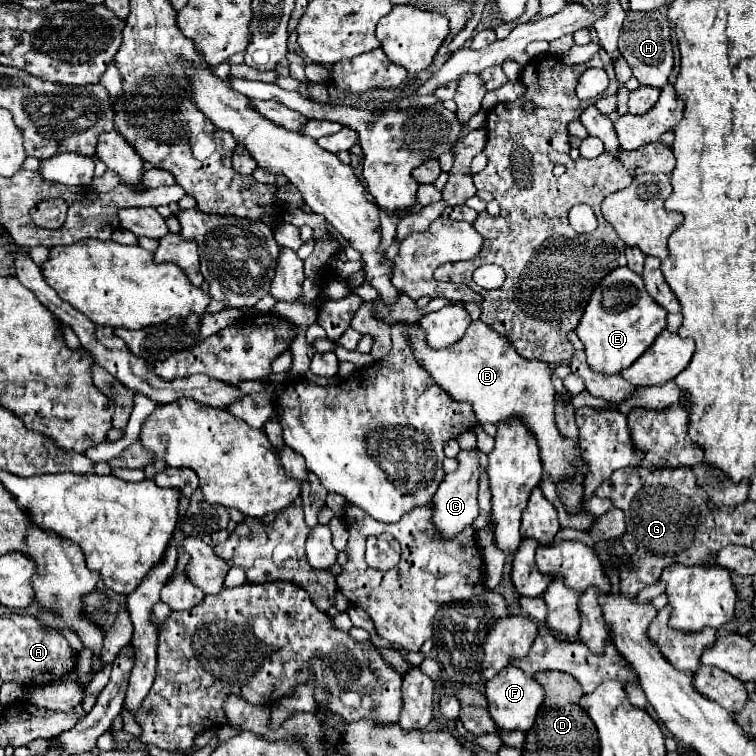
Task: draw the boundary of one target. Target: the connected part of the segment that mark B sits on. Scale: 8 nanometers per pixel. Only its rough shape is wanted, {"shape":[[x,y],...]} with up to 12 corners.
{"shape":[[481,320],[445,350],[417,324],[417,360],[481,424],[521,418],[545,476],[585,462],[555,426],[549,364]]}

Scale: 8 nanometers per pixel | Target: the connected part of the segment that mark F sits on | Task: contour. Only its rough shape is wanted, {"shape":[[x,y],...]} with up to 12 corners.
{"shape":[[505,666],[485,682],[499,728],[527,732],[545,690],[519,668]]}

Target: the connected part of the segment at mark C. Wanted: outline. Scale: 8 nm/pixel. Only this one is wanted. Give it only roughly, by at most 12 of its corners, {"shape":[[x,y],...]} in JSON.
{"shape":[[477,452],[433,496],[433,530],[447,540],[479,516]]}

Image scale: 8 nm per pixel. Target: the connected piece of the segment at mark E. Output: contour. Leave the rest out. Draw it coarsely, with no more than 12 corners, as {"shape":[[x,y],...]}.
{"shape":[[643,276],[597,284],[575,332],[589,366],[617,374],[667,328]]}

